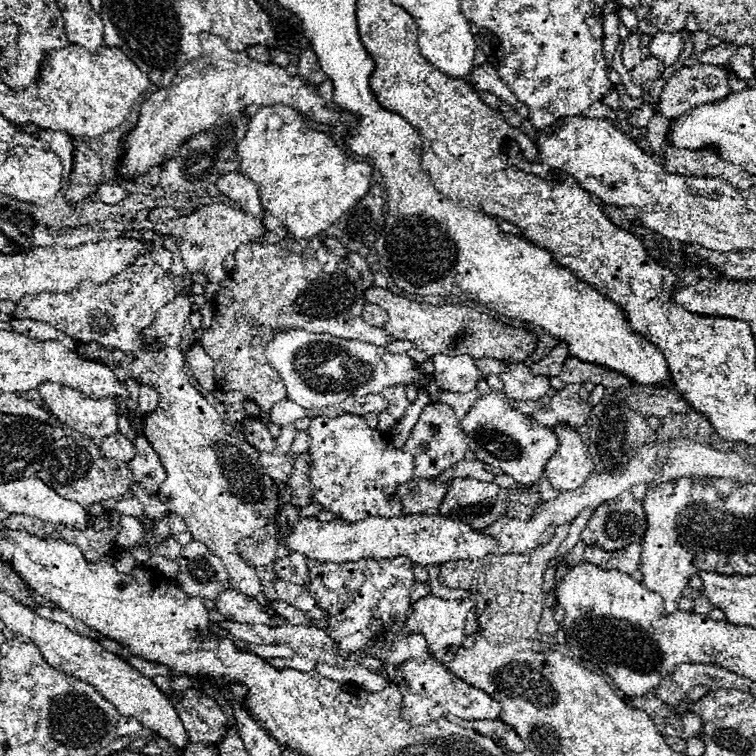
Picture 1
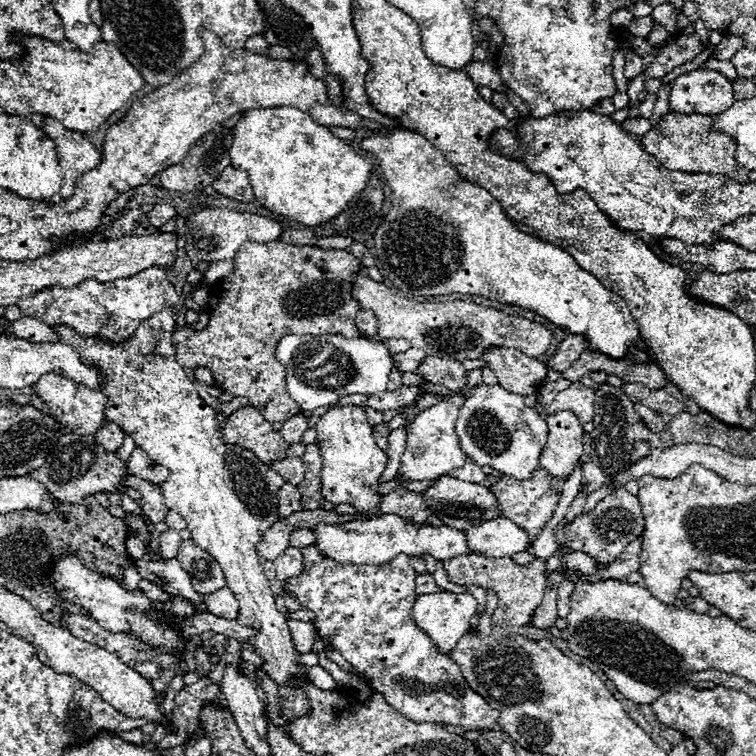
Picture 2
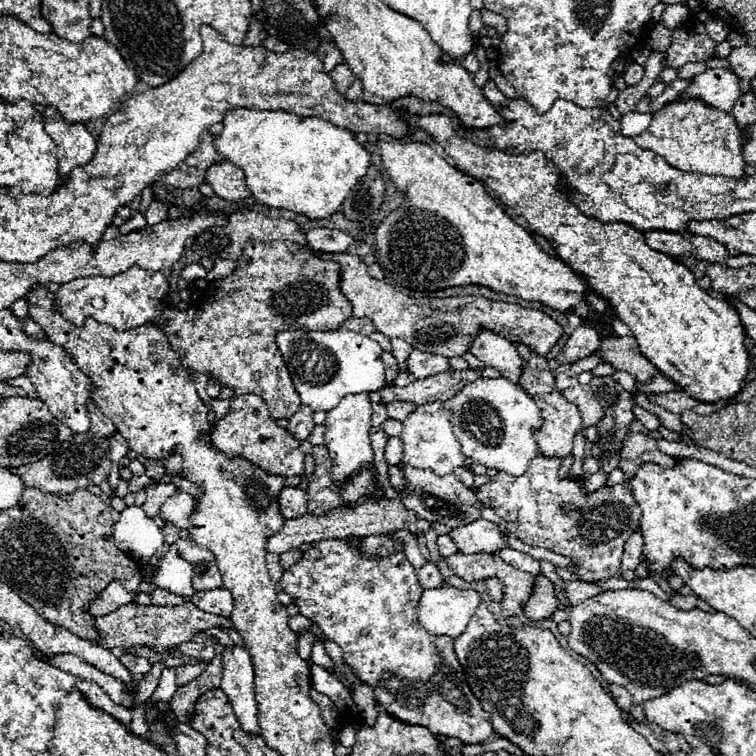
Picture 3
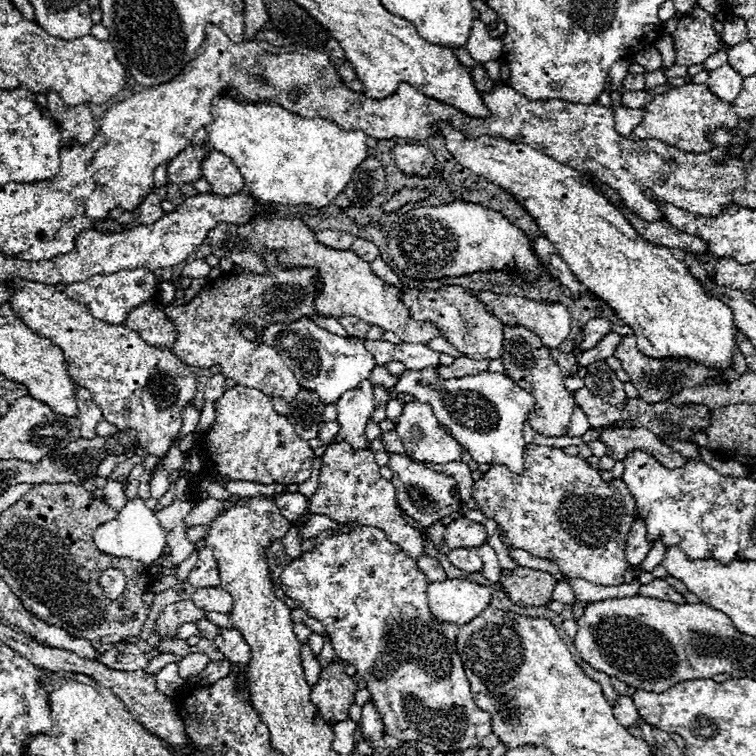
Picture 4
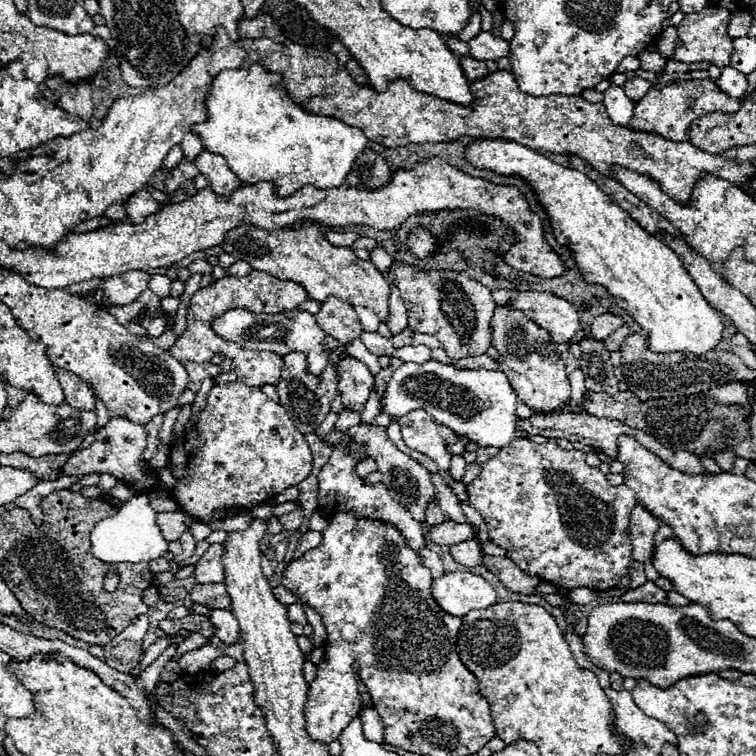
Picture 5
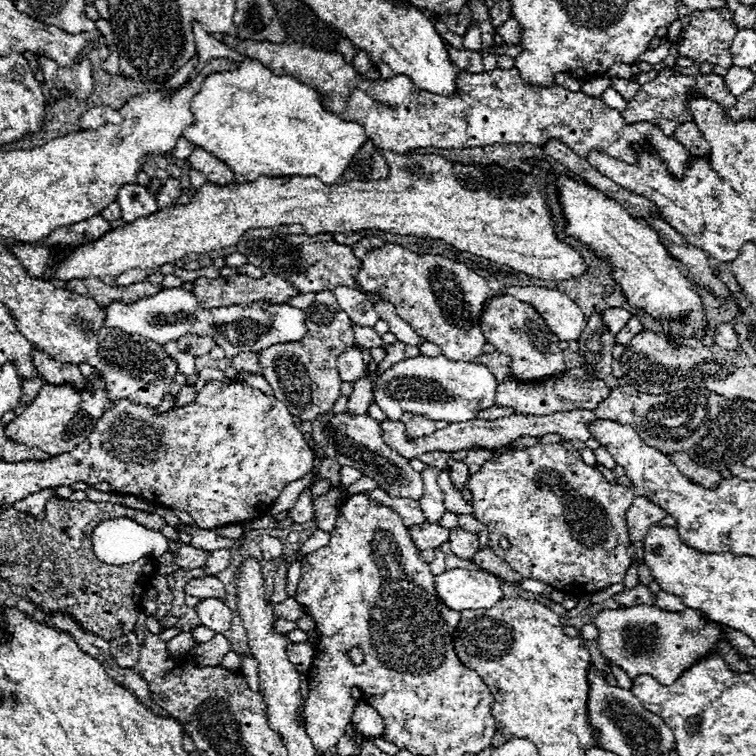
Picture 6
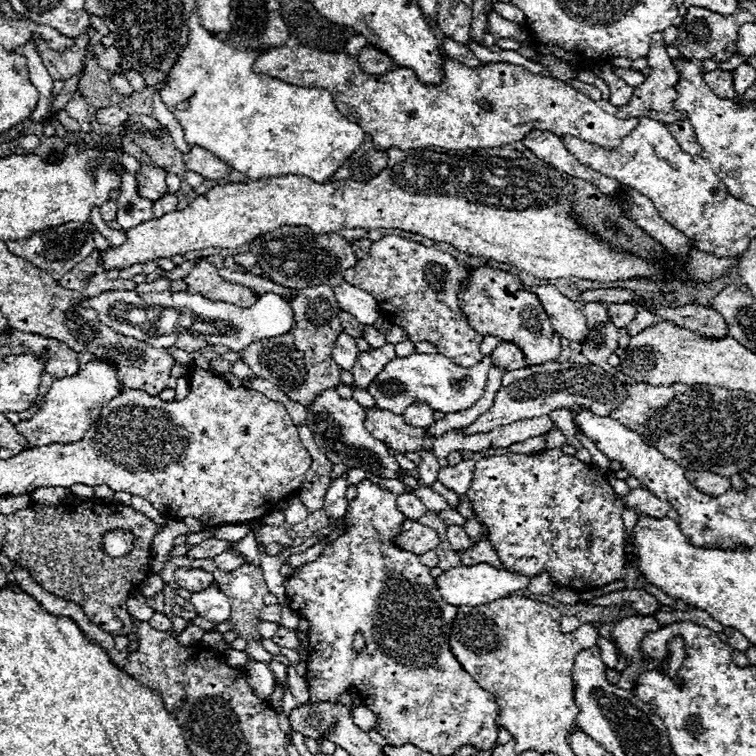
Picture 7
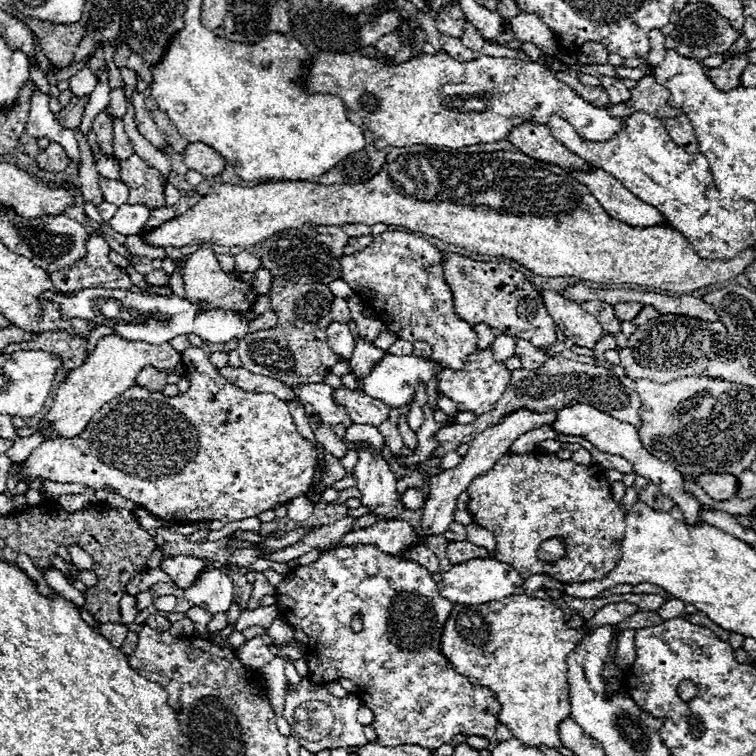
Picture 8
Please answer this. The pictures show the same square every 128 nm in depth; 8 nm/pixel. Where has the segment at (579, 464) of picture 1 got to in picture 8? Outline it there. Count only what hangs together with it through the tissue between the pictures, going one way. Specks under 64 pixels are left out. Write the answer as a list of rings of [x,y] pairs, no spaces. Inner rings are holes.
[[[452,252],[444,254],[444,274],[452,290],[456,314],[470,324],[486,324],[506,336],[524,338],[532,346],[550,350],[556,342],[556,324],[548,314],[542,296],[524,274],[504,262],[476,262]]]

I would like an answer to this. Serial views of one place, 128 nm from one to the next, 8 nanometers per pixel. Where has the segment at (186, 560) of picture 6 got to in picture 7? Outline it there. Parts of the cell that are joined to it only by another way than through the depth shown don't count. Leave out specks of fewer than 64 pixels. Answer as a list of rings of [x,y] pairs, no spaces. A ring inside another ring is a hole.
[[[208,538],[196,546],[190,546],[190,550],[186,554],[188,554],[188,558],[214,558],[216,554],[220,554],[228,548],[230,548],[230,542],[224,542],[218,538]]]

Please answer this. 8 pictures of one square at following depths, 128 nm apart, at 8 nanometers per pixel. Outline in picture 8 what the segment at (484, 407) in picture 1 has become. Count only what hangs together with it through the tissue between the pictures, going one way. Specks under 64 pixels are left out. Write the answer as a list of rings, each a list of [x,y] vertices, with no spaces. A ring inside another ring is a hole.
[[[500,334],[500,336],[494,340],[492,352],[494,352],[494,360],[496,360],[496,362],[504,362],[504,360],[510,358],[512,352],[514,352],[514,338]],[[386,354],[372,370],[372,374],[368,378],[364,378],[364,392],[370,394],[372,398],[378,398],[382,402],[386,402],[390,408],[402,408],[404,404],[408,404],[416,392],[416,386],[420,382],[428,384],[432,378],[438,378],[438,374],[444,370],[442,364],[434,362],[432,358],[422,358],[422,356],[394,356],[394,354]]]

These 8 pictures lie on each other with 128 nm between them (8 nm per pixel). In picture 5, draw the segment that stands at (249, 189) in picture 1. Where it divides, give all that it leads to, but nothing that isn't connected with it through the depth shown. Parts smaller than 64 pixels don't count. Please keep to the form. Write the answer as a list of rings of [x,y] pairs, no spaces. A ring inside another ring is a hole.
[[[202,150],[194,162],[200,170],[200,174],[210,182],[210,188],[218,194],[232,194],[236,188],[242,186],[242,180],[230,170],[228,162],[220,154],[212,154],[208,150]]]

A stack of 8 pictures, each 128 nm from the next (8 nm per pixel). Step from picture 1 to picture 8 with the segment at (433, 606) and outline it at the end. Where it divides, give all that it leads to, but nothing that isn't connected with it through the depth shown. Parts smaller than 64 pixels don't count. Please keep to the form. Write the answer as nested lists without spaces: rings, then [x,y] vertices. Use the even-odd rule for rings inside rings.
[[[474,558],[464,564],[454,564],[448,572],[444,572],[444,578],[438,582],[438,590],[446,600],[454,604],[480,606],[486,602],[512,596],[514,590],[522,584],[524,584],[524,578],[516,570],[512,570],[508,564],[502,564],[496,558]]]

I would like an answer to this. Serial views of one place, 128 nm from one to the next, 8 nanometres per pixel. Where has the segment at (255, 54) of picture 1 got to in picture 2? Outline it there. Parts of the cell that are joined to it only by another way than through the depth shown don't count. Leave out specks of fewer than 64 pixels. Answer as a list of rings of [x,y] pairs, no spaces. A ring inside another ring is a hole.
[[[252,36],[252,38],[246,40],[244,50],[252,52],[252,54],[260,54],[260,56],[264,56],[266,50],[268,50],[268,42],[266,42],[262,36]]]

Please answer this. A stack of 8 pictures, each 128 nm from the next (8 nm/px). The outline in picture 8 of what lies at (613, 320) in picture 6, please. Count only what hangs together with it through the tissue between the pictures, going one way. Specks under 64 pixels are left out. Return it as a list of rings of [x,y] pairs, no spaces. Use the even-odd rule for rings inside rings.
[[[620,302],[614,306],[614,316],[618,318],[618,322],[630,322],[638,316],[640,310],[642,306],[638,302]]]

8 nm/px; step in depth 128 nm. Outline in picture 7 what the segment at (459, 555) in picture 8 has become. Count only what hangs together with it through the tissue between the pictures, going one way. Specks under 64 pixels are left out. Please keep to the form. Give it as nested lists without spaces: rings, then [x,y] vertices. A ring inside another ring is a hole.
[[[484,528],[484,536],[480,538],[480,542],[476,542],[472,548],[468,548],[466,552],[460,552],[460,562],[462,564],[490,564],[494,568],[504,568],[502,562],[496,556],[496,550],[492,548],[490,540],[488,540],[488,530]]]

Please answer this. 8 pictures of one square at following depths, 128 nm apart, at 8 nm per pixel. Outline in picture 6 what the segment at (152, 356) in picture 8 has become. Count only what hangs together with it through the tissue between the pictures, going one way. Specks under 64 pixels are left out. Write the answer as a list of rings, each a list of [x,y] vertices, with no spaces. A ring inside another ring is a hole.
[[[94,376],[92,380],[96,388],[94,394],[90,394],[88,390],[78,394],[70,386],[44,384],[40,392],[36,394],[36,398],[26,406],[26,410],[20,416],[16,416],[8,426],[4,426],[6,438],[32,448],[36,446],[42,452],[52,456],[58,456],[62,452],[68,452],[70,448],[76,448],[80,442],[84,442],[90,436],[104,408],[112,404],[104,394],[104,382],[98,376]]]

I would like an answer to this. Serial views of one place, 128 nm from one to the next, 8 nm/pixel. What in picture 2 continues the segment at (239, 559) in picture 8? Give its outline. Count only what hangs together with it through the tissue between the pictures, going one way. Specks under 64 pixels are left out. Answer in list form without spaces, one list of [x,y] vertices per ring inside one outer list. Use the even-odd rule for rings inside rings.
[[[182,540],[176,558],[182,564],[182,568],[190,574],[192,588],[198,594],[212,594],[214,590],[226,586],[220,564],[194,540]]]

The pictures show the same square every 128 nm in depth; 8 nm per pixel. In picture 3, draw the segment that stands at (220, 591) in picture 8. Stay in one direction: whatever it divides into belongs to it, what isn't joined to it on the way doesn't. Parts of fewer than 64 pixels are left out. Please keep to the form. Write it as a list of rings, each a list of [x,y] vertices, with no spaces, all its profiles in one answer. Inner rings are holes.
[[[232,646],[224,650],[220,688],[228,696],[242,730],[260,734],[258,706],[254,698],[254,668],[252,658],[244,648]]]

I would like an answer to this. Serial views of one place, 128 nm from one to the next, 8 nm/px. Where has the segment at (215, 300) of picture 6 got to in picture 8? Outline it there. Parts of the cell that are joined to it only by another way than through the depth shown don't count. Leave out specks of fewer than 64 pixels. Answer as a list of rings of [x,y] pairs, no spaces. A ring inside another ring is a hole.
[[[198,250],[190,254],[186,266],[182,268],[182,278],[186,286],[186,298],[194,298],[194,302],[208,302],[208,306],[222,306],[238,312],[248,312],[258,298],[250,284],[228,278],[228,274],[218,266],[216,254],[212,250]]]

